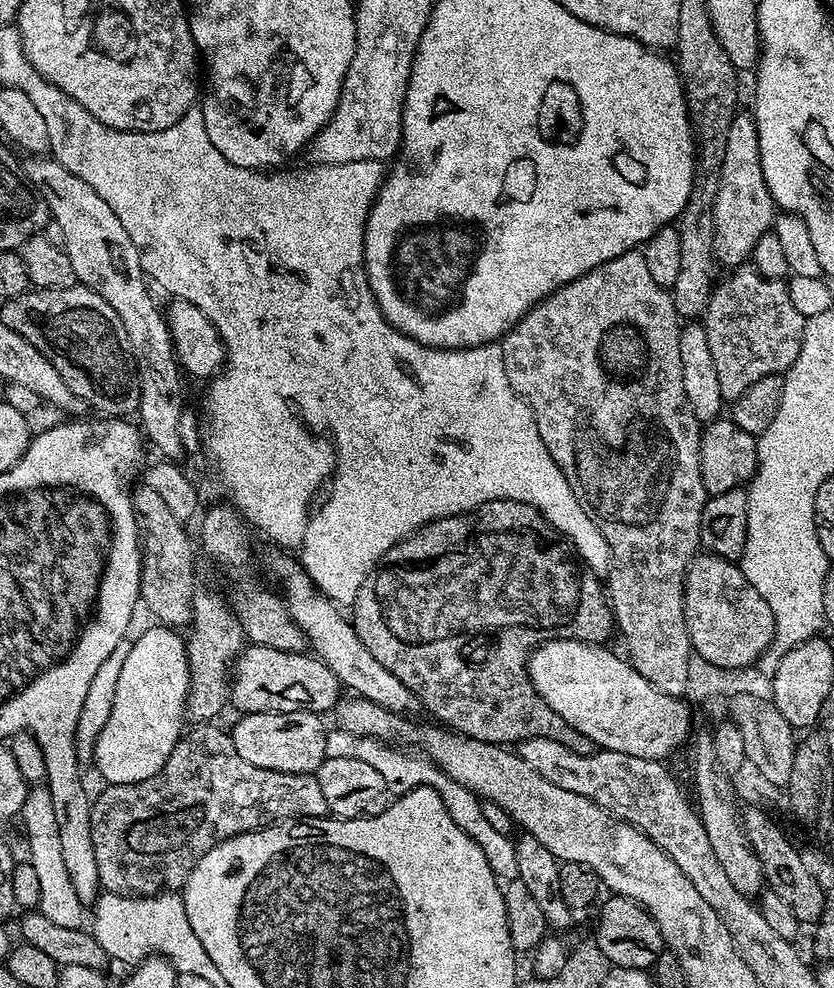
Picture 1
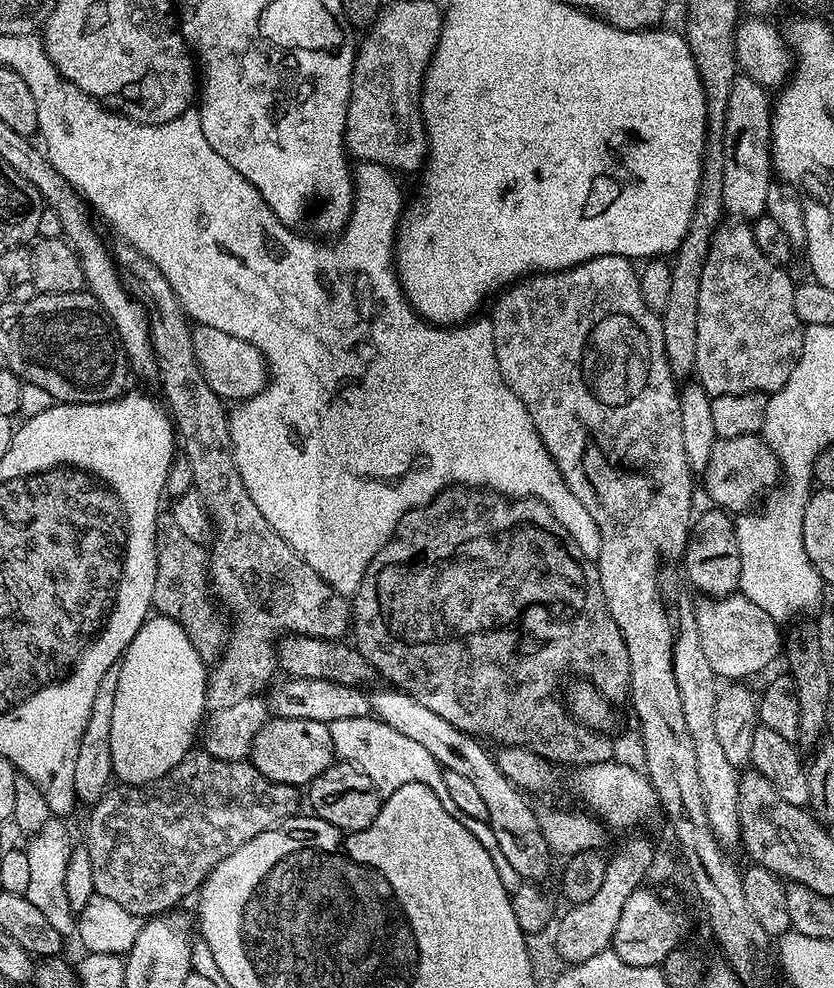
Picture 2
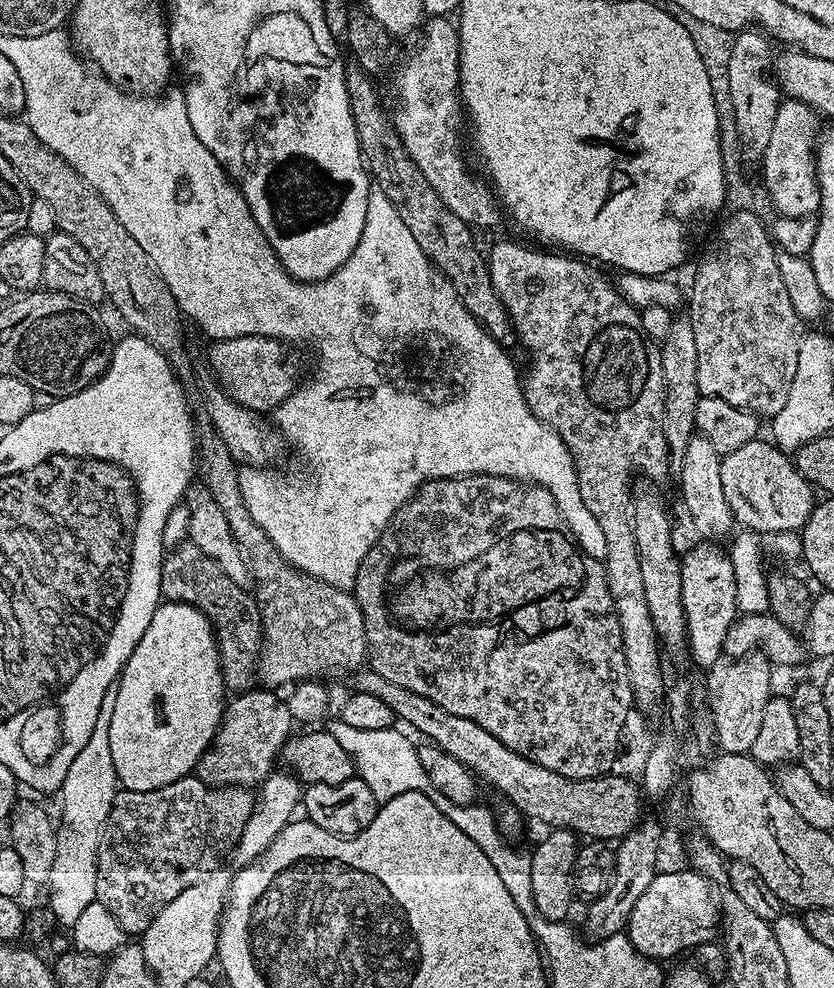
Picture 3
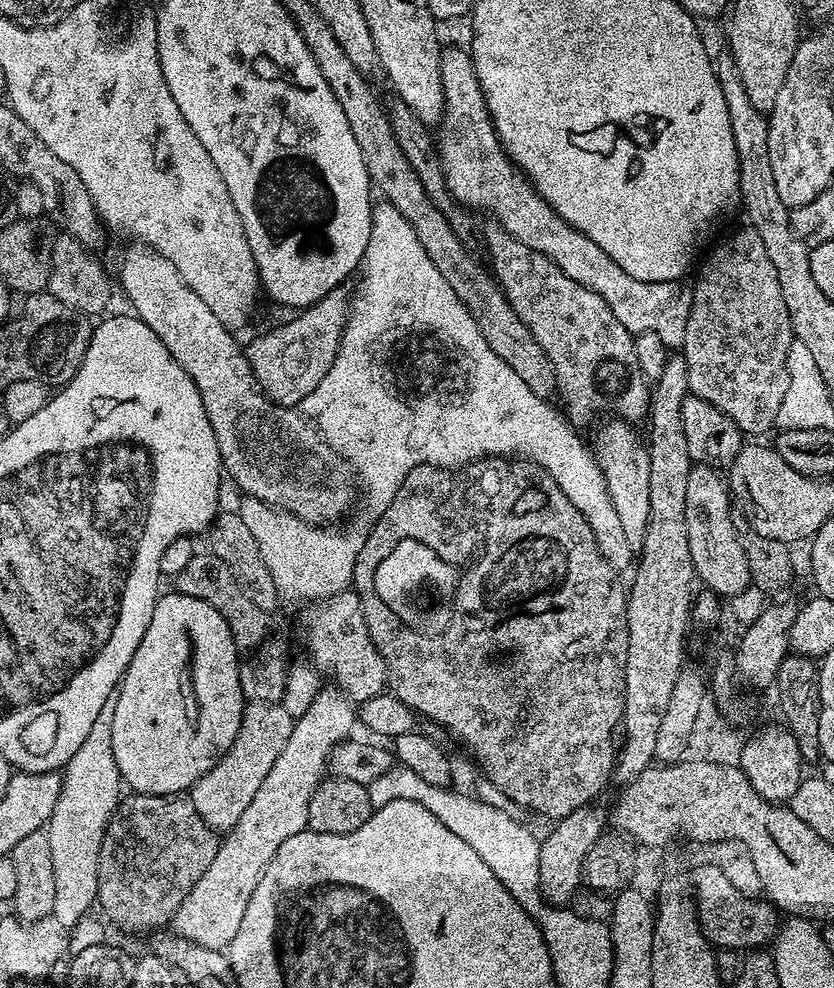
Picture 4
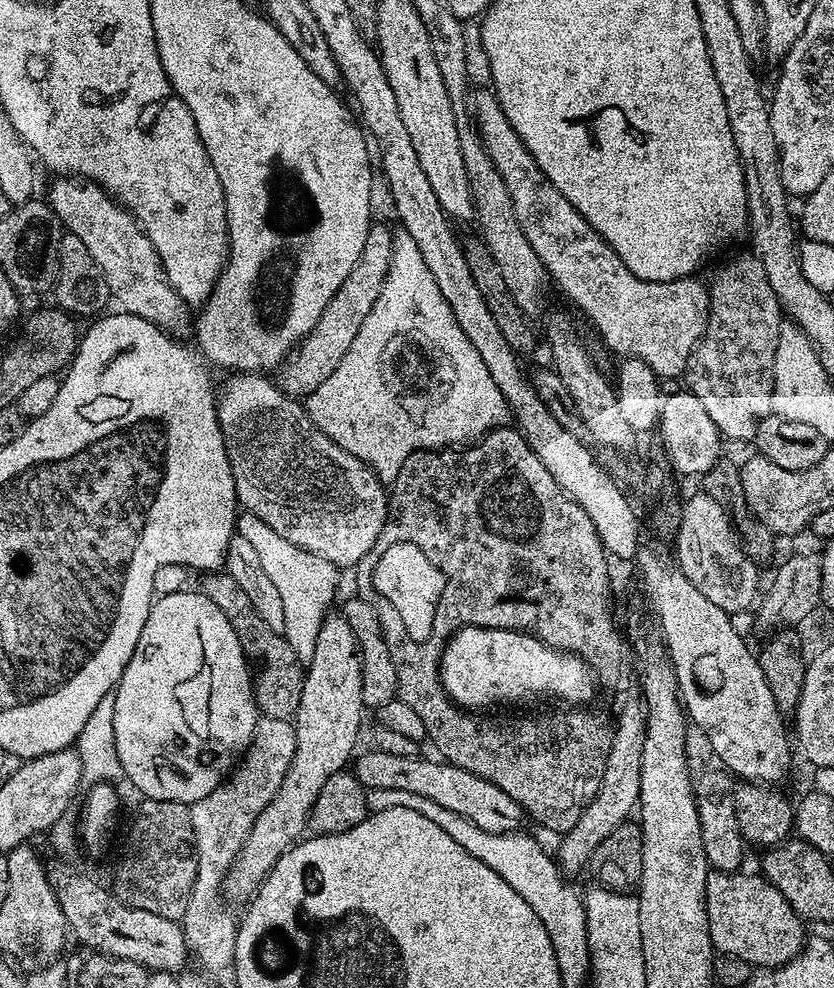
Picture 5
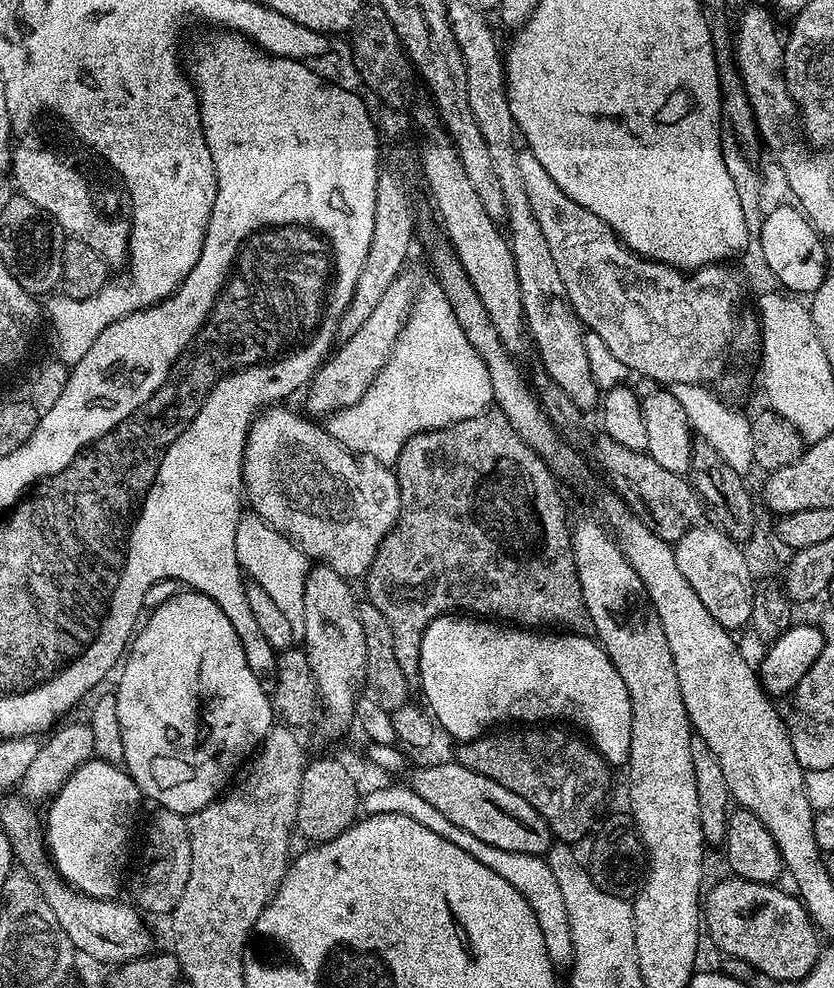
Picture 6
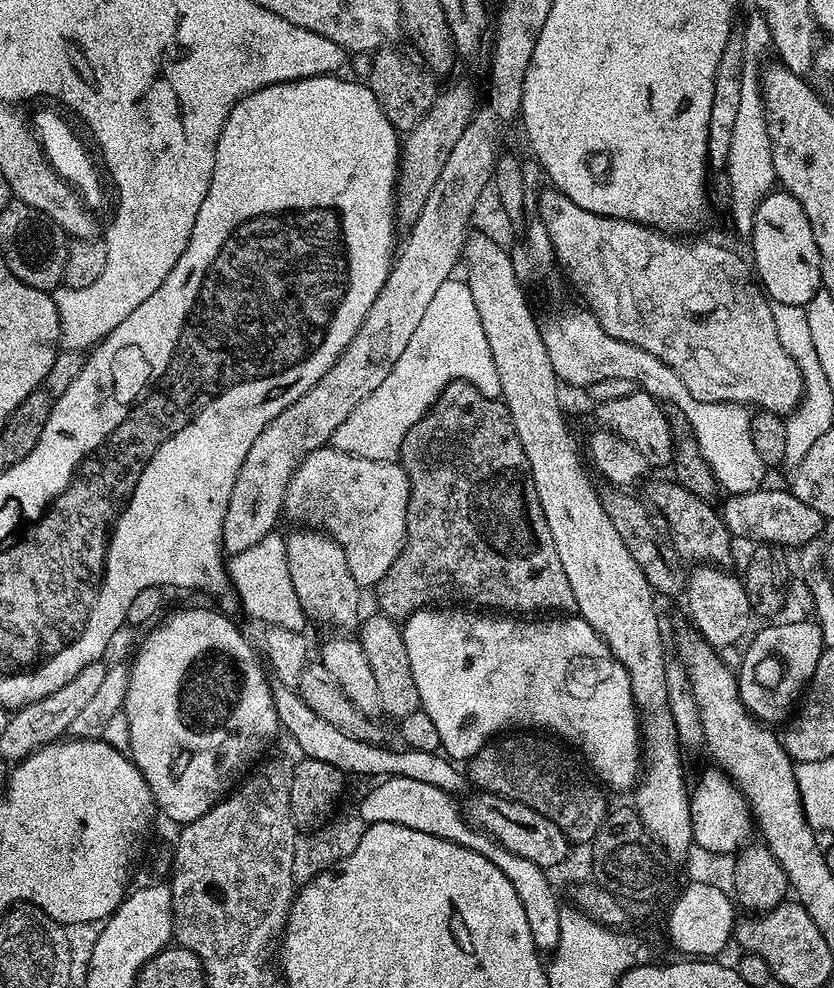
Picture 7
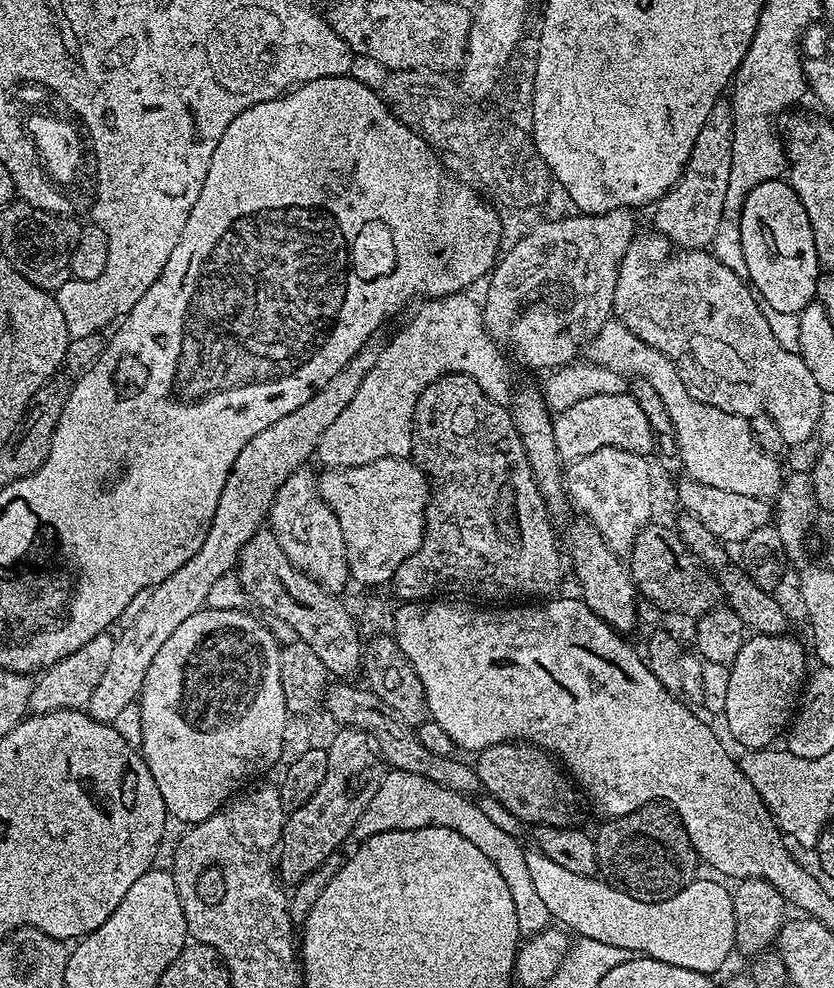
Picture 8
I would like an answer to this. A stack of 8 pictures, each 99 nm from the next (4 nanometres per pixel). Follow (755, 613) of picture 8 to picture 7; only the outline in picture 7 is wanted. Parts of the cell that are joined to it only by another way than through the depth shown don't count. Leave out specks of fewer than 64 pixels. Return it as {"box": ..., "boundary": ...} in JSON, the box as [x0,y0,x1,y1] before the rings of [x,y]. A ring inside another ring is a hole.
{"box":[643,479,734,566],"boundary":[[[675,479],[651,480],[643,485],[643,499],[653,513],[664,515],[662,528],[676,552],[688,562],[694,560],[701,565],[728,566],[732,560],[734,537],[724,525],[721,513],[715,507],[712,509],[709,501],[690,494],[690,490],[676,483]]]}

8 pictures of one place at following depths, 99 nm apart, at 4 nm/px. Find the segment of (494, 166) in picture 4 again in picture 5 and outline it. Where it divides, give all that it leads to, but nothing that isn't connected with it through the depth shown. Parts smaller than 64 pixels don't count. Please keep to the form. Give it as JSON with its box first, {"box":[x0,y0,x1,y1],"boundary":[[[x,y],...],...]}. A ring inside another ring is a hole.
{"box":[471,88,708,378],"boundary":[[[484,88],[478,89],[477,92],[475,89],[471,93],[471,115],[480,130],[480,135],[484,137],[484,145],[496,164],[498,174],[502,174],[510,190],[512,209],[516,221],[522,226],[522,234],[526,234],[526,242],[530,242],[534,254],[538,254],[538,258],[543,262],[544,271],[548,273],[551,283],[556,283],[592,319],[593,326],[600,331],[600,336],[609,350],[617,352],[617,357],[633,356],[646,362],[646,366],[654,370],[657,378],[679,377],[690,358],[693,346],[700,341],[700,335],[708,325],[708,288],[700,285],[696,278],[650,282],[632,273],[624,265],[622,258],[618,258],[618,254],[614,254],[610,245],[594,230],[594,226],[590,226],[590,222],[586,222],[586,218],[582,218],[582,214],[578,214],[578,210],[574,210],[570,202],[566,202],[558,186],[554,186],[548,181],[546,174],[542,174],[530,150],[526,150],[522,138],[518,138],[514,126],[510,126],[502,106],[496,100],[495,92]]]}

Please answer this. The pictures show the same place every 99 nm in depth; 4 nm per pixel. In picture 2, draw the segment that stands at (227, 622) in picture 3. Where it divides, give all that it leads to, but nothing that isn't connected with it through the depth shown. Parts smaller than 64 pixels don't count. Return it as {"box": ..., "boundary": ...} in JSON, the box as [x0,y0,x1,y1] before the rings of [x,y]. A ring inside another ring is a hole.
{"box":[152,514,230,665],"boundary":[[[161,514],[156,518],[156,577],[152,606],[160,616],[178,622],[182,630],[186,630],[186,638],[194,642],[194,650],[198,650],[205,665],[217,663],[224,655],[230,632],[212,595],[208,578],[208,552],[186,538],[186,534],[178,530],[178,522],[174,522],[170,514]]]}

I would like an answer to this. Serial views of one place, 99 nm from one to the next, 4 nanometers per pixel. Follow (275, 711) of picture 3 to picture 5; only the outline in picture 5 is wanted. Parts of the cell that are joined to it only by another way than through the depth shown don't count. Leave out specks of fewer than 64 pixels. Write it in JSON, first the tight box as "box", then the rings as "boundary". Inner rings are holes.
{"box":[182,716,296,964],"boundary":[[[260,716],[256,722],[254,738],[250,742],[247,752],[233,767],[230,775],[217,788],[210,790],[210,794],[206,794],[206,798],[195,800],[189,807],[192,838],[196,845],[196,877],[182,917],[182,927],[189,953],[196,955],[197,952],[204,964],[224,964],[232,960],[232,952],[236,949],[238,920],[235,915],[232,917],[230,909],[220,905],[224,879],[230,866],[236,861],[236,855],[240,853],[241,846],[246,842],[248,835],[252,833],[252,827],[258,814],[262,814],[262,810],[266,810],[266,806],[270,804],[270,798],[274,798],[274,794],[278,792],[278,786],[282,786],[282,778],[286,778],[286,770],[290,770],[290,762],[294,758],[295,749],[296,726],[292,720]]]}

